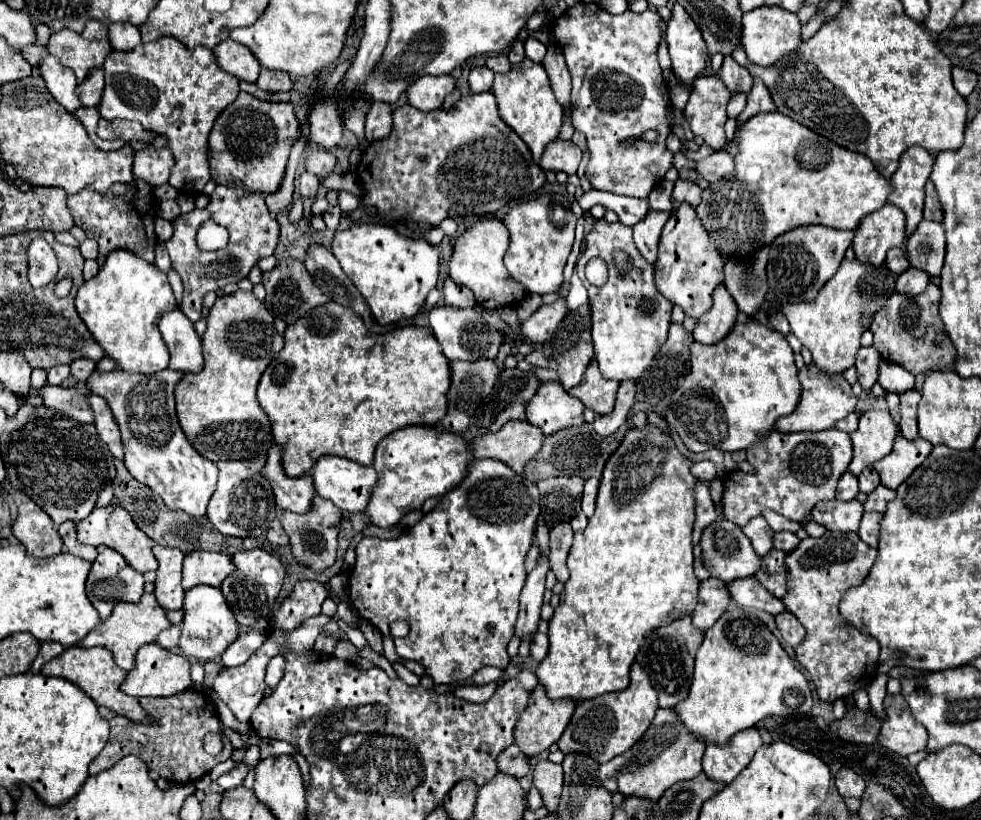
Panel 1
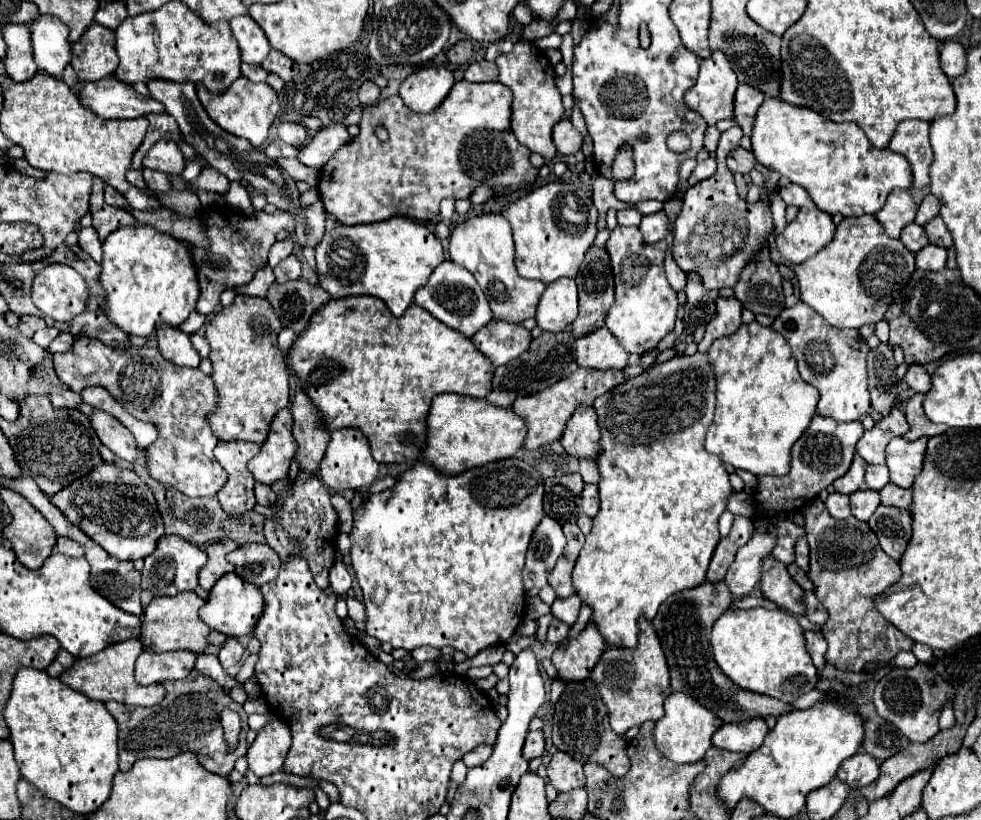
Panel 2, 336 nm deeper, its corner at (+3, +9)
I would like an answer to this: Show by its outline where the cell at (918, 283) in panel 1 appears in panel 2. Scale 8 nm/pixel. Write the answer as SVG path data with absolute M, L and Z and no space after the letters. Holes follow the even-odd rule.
M929 243L915 253L915 261L923 271L941 271L947 265L947 249Z

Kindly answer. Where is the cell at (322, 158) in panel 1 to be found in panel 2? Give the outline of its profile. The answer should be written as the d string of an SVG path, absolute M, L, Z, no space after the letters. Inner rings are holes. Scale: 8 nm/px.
M281 123L279 125L279 139L299 149L307 141L307 129L299 123Z

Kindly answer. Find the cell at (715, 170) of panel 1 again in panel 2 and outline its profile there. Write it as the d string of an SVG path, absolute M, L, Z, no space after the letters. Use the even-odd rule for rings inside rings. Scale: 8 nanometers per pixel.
M737 147L735 151L729 153L727 157L727 167L733 171L733 173L741 173L741 175L747 175L751 173L753 169L759 169L759 163L755 159L755 155L743 147Z

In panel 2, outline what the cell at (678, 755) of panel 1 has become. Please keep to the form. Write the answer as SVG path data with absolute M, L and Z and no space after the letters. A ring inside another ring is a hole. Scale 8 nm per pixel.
M671 693L665 701L665 715L661 721L657 721L655 727L655 745L663 755L675 763L693 763L699 761L707 749L711 747L713 733L721 727L721 719L713 715L713 711L701 707L695 699L689 699L685 693Z

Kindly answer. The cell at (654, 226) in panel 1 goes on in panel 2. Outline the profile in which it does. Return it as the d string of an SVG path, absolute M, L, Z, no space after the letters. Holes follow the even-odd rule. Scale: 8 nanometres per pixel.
M665 211L643 215L643 221L641 221L639 229L641 229L647 243L657 243L657 241L665 239L665 235L669 231L669 219L667 219Z

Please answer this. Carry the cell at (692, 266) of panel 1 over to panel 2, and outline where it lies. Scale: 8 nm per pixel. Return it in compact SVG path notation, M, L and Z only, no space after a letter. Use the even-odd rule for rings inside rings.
M735 123L729 131L721 133L721 141L719 141L719 149L717 149L717 161L719 167L715 171L713 177L689 187L689 191L685 193L683 199L683 207L679 211L679 217L675 221L675 243L673 243L673 257L675 263L687 273L687 271L697 271L703 279L703 285L707 289L721 289L721 287L733 287L745 267L745 263L749 263L755 257L757 249L763 249L767 245L767 239L773 231L773 217L771 217L771 199L769 195L773 191L767 191L767 199L759 199L757 203L745 203L735 189L735 179L733 173L727 169L725 165L725 157L729 151L739 147L739 141L743 137L741 127Z

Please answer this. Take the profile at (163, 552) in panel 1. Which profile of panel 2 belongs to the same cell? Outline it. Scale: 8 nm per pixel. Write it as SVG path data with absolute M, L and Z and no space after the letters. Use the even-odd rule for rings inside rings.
M163 535L157 541L157 549L149 557L145 557L145 567L141 571L141 575L143 575L141 587L145 591L151 591L153 597L173 597L187 589L195 589L199 585L197 573L201 571L201 567L205 563L207 563L207 555L197 545L185 541L177 535Z

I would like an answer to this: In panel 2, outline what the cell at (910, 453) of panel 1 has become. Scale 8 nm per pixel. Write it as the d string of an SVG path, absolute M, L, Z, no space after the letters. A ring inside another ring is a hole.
M903 437L893 439L887 449L887 467L891 471L891 483L909 489L915 481L915 477L921 473L923 457L925 457L927 439L917 439L913 443L905 441Z

